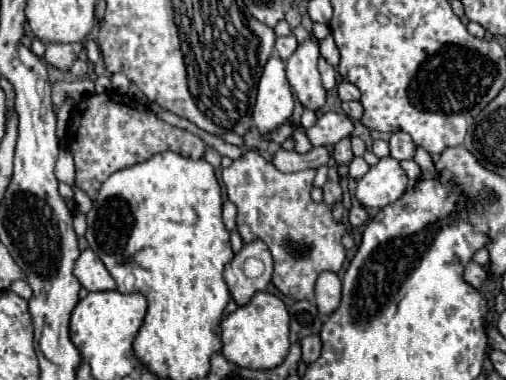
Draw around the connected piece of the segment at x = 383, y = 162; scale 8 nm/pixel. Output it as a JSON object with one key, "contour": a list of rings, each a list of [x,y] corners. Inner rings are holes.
{"contour":[[[387,156],[371,166],[363,178],[359,178],[355,198],[365,208],[383,208],[393,204],[405,192],[407,184],[409,180],[401,164]]]}

